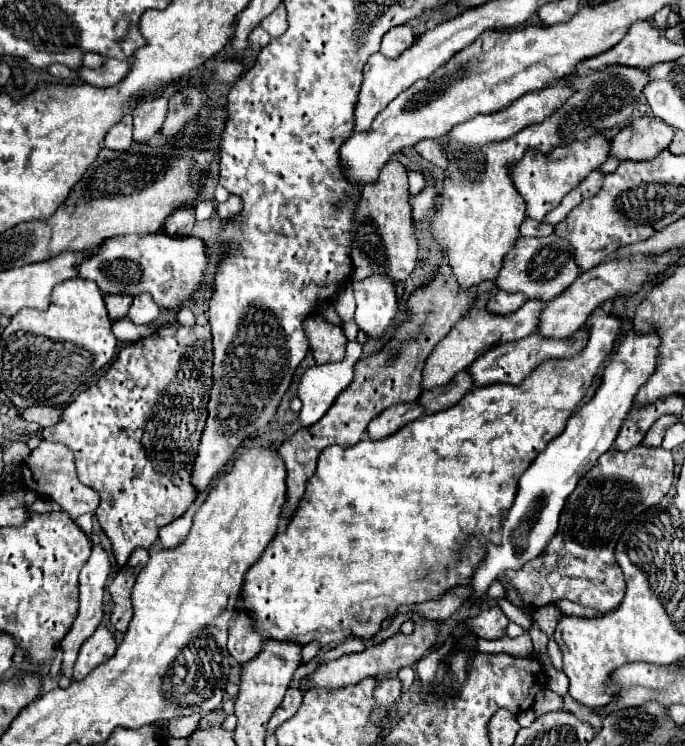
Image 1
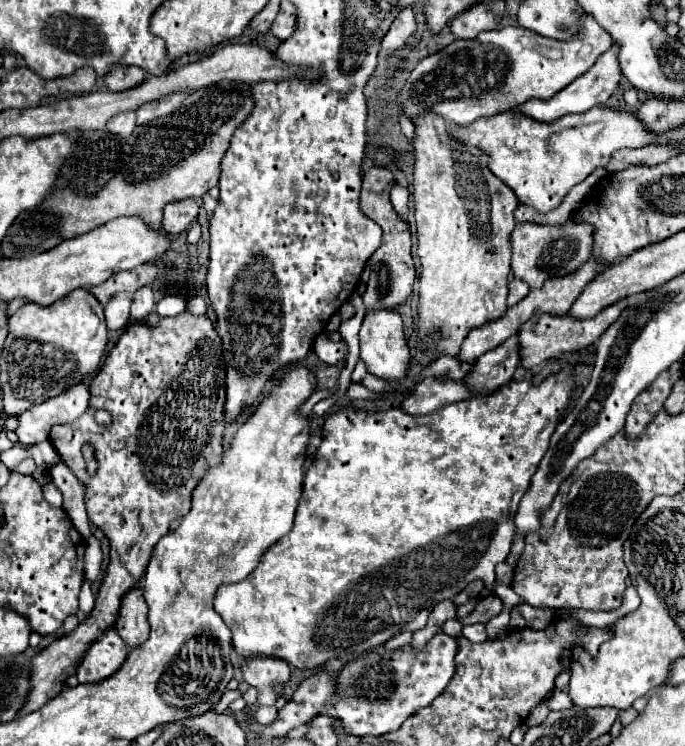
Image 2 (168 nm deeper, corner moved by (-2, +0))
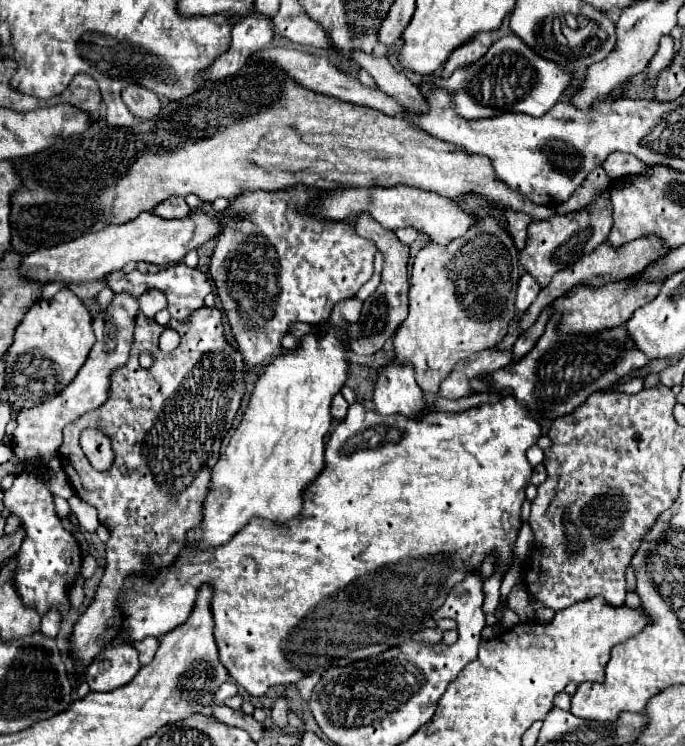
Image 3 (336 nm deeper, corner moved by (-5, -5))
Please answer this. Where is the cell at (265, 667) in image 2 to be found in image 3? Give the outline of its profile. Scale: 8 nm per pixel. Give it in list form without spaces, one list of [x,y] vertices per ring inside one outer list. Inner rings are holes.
[[[277,697],[277,703],[275,703],[273,711],[271,711],[271,719],[273,719],[273,723],[275,723],[279,729],[287,729],[287,727],[289,727],[287,713],[289,713],[289,709],[287,709],[285,697]]]

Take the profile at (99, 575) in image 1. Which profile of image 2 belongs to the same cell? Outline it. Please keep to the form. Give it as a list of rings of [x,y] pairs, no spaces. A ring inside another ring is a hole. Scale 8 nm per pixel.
[[[92,536],[86,542],[86,556],[84,556],[84,570],[86,570],[86,580],[92,584],[100,576],[100,566],[102,566],[102,548],[100,542]]]

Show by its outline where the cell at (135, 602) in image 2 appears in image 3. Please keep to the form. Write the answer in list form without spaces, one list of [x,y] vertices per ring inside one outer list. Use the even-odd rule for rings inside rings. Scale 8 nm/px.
[[[145,637],[143,641],[133,643],[133,647],[139,651],[139,661],[141,661],[141,665],[147,665],[147,663],[151,663],[153,657],[155,657],[155,651],[157,651],[157,647],[159,647],[159,639],[155,639],[155,637]]]

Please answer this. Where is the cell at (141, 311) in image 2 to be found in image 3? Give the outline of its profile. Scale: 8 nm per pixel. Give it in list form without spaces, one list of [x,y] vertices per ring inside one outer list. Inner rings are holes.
[[[149,289],[149,291],[145,291],[145,293],[139,297],[139,305],[141,305],[141,311],[143,311],[147,317],[153,317],[157,311],[167,309],[167,299],[165,299],[165,293],[163,293],[163,291],[159,291],[159,289]]]

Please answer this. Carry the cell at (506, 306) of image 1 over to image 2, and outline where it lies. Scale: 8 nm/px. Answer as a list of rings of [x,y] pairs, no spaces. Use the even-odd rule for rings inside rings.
[[[514,278],[514,280],[508,284],[508,288],[510,288],[510,292],[508,292],[508,306],[518,304],[518,302],[520,302],[522,298],[526,298],[528,292],[530,292],[530,288],[526,286],[526,282],[522,282],[522,280],[518,280],[518,278]]]

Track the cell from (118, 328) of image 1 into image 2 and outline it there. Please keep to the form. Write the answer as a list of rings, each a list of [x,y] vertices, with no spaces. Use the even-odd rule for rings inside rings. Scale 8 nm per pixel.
[[[114,294],[112,300],[104,306],[104,314],[106,314],[108,330],[114,330],[114,332],[126,330],[130,326],[128,294]]]

